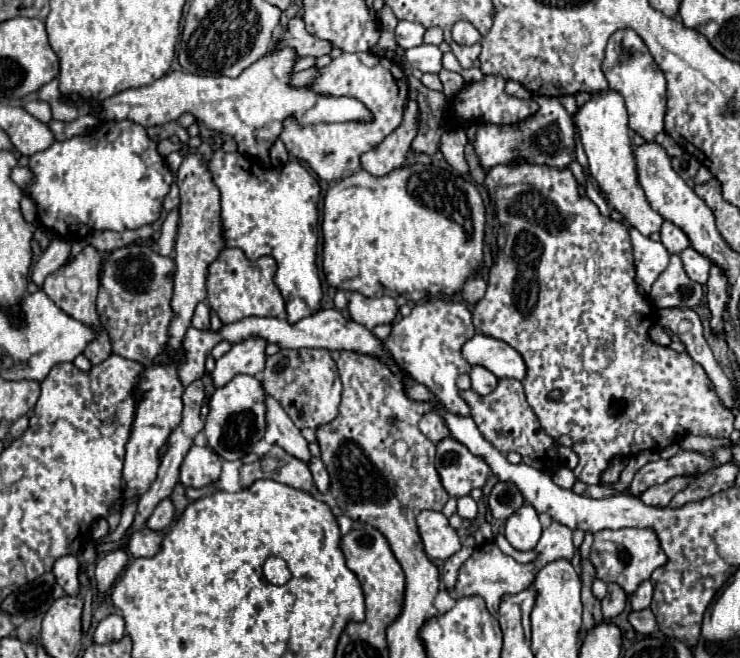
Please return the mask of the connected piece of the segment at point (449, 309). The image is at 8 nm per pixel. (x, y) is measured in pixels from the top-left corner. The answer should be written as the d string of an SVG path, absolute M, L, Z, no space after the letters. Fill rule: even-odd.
M433 297L425 303L417 303L409 317L401 317L399 321L393 323L393 331L385 341L385 347L391 351L393 359L413 379L427 385L449 411L469 415L469 407L459 397L455 381L461 373L471 371L471 365L463 359L461 349L473 335L475 327L471 321L471 311L467 309L465 303L447 297Z

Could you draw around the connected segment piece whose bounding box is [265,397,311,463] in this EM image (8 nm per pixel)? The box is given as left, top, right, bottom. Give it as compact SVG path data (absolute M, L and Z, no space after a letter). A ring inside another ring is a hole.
M267 397L267 431L265 431L265 441L271 445L283 447L287 453L301 461L311 461L309 453L309 441L301 435L301 429L293 425L289 415L281 409L281 405L273 399Z

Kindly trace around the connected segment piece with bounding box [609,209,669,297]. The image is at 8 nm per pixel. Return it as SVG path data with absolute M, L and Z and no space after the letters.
M610 209L609 216L627 225L631 229L631 243L633 243L633 253L635 253L635 267L637 267L637 285L639 291L647 297L653 281L659 277L659 273L667 267L669 263L669 253L663 247L661 241L653 241L649 237L643 237L637 229L633 229L623 216L614 209Z

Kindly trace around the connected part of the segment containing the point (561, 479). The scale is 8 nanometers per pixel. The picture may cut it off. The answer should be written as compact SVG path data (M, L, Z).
M561 467L559 471L555 471L553 481L555 481L559 487L563 487L563 489L571 489L571 487L573 487L573 483L575 483L575 475L573 475L573 471L571 471L571 469Z

